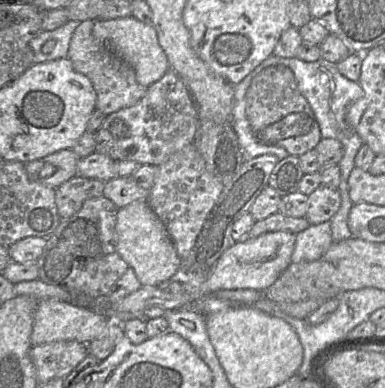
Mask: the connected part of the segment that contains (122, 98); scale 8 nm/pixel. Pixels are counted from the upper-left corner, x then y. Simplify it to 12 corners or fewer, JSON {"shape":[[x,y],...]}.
{"shape":[[76,28],[66,58],[92,82],[108,116],[137,104],[148,87],[131,65]]}

